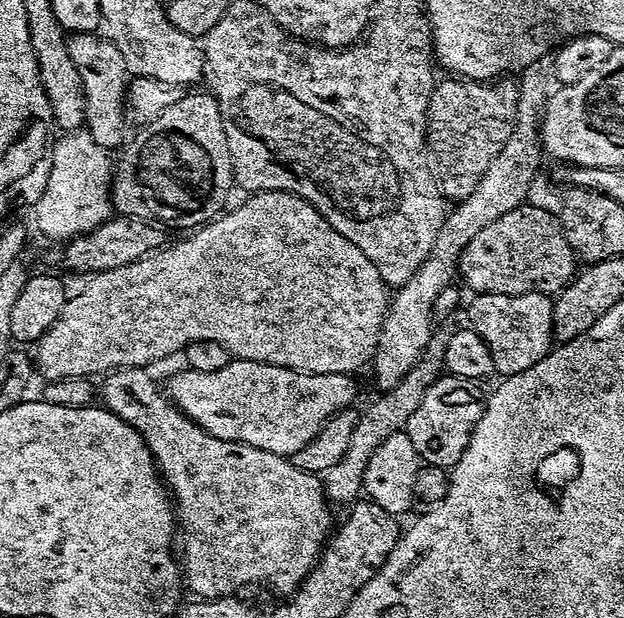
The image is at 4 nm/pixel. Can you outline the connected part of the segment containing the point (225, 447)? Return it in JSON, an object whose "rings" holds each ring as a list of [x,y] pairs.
{"rings":[[[113,368],[99,381],[101,384],[98,384],[98,400],[109,412],[118,418],[122,418],[122,422],[126,422],[130,427],[136,429],[155,461],[155,470],[159,473],[159,479],[166,485],[171,499],[174,501],[174,524],[178,529],[178,565],[187,591],[189,588],[193,592],[191,594],[193,597],[202,600],[217,600],[223,596],[237,595],[241,591],[239,588],[244,588],[247,584],[269,584],[280,595],[280,598],[291,596],[297,586],[308,577],[313,566],[316,565],[334,528],[331,512],[333,509],[330,507],[328,495],[324,492],[321,477],[315,472],[298,470],[298,466],[294,466],[287,456],[270,454],[270,450],[258,450],[258,446],[246,446],[242,442],[230,442],[229,440],[214,438],[214,434],[198,427],[181,408],[176,407],[168,399],[162,391],[161,385],[160,388],[156,385],[156,380],[150,373],[151,371],[148,368]]]}

